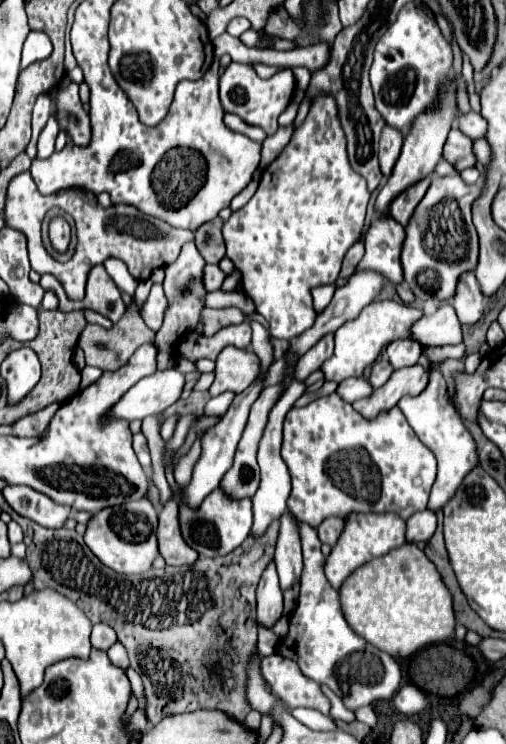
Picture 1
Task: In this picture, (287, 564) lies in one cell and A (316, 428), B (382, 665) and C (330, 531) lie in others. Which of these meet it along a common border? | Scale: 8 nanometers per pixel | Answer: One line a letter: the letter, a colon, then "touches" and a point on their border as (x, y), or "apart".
A: touches (292, 515)
B: touches (302, 551)
C: apart

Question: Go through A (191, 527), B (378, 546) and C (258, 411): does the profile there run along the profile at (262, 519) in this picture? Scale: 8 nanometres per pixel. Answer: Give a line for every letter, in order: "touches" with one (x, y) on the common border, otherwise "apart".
A: touches (252, 517)
B: apart
C: touches (260, 440)

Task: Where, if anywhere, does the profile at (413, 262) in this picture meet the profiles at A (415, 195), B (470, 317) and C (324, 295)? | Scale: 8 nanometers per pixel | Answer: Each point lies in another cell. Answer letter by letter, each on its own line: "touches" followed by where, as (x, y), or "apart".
A: touches (418, 203)
B: touches (458, 280)
C: apart

